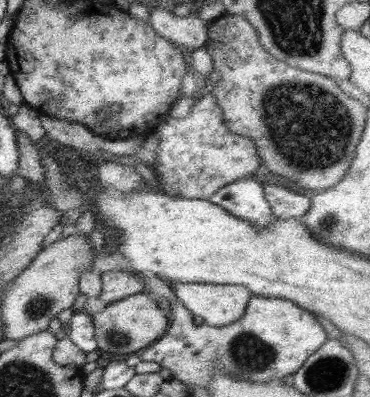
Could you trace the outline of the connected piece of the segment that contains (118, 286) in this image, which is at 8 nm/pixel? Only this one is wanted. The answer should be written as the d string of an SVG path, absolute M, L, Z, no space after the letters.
M121 271L105 272L101 276L101 281L101 293L99 293L98 298L107 305L147 289L143 282L132 273Z

